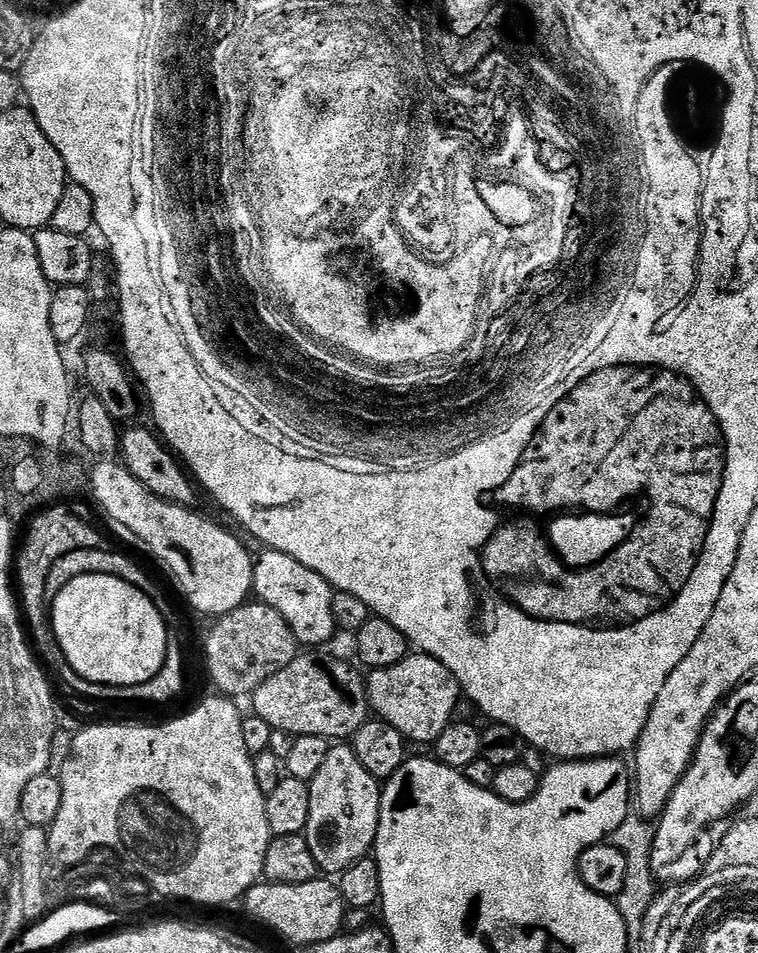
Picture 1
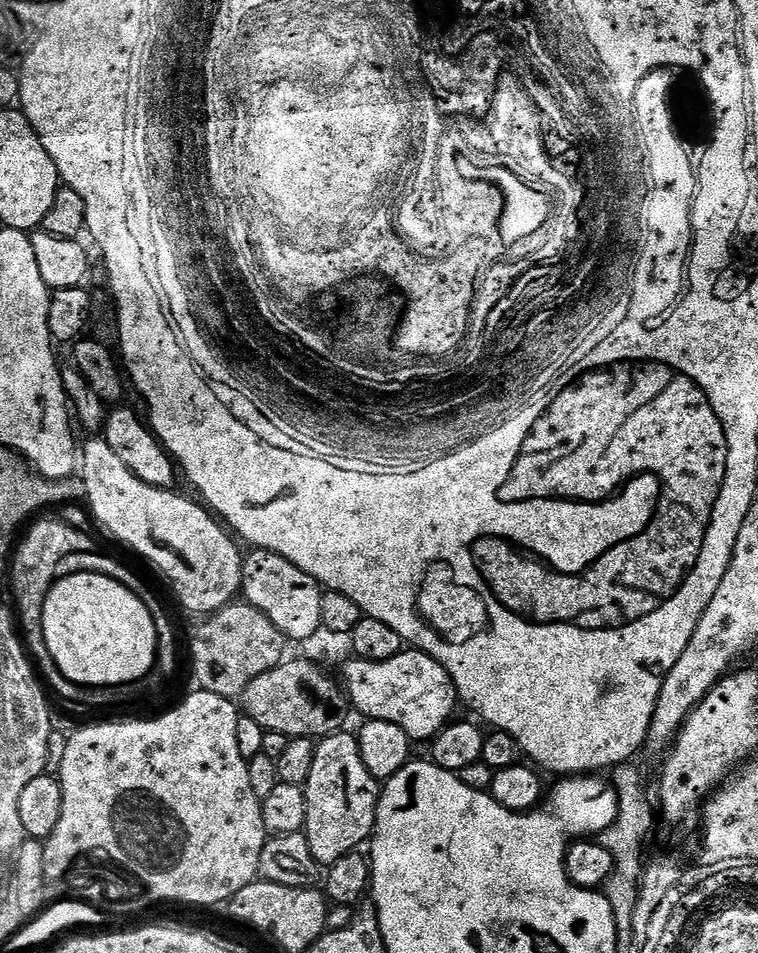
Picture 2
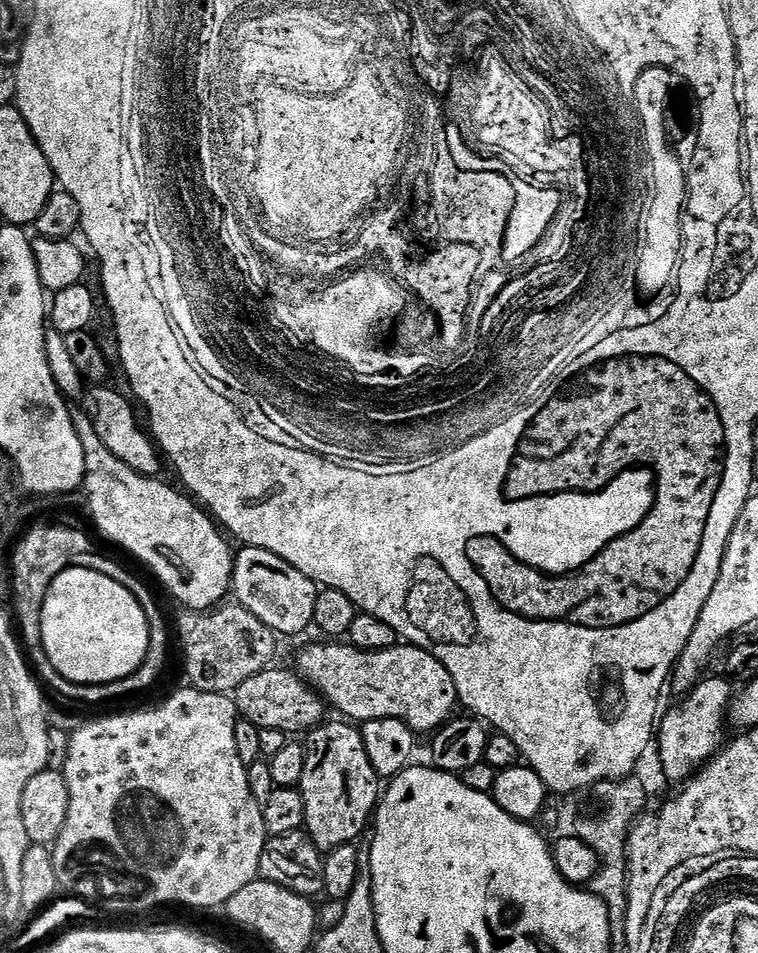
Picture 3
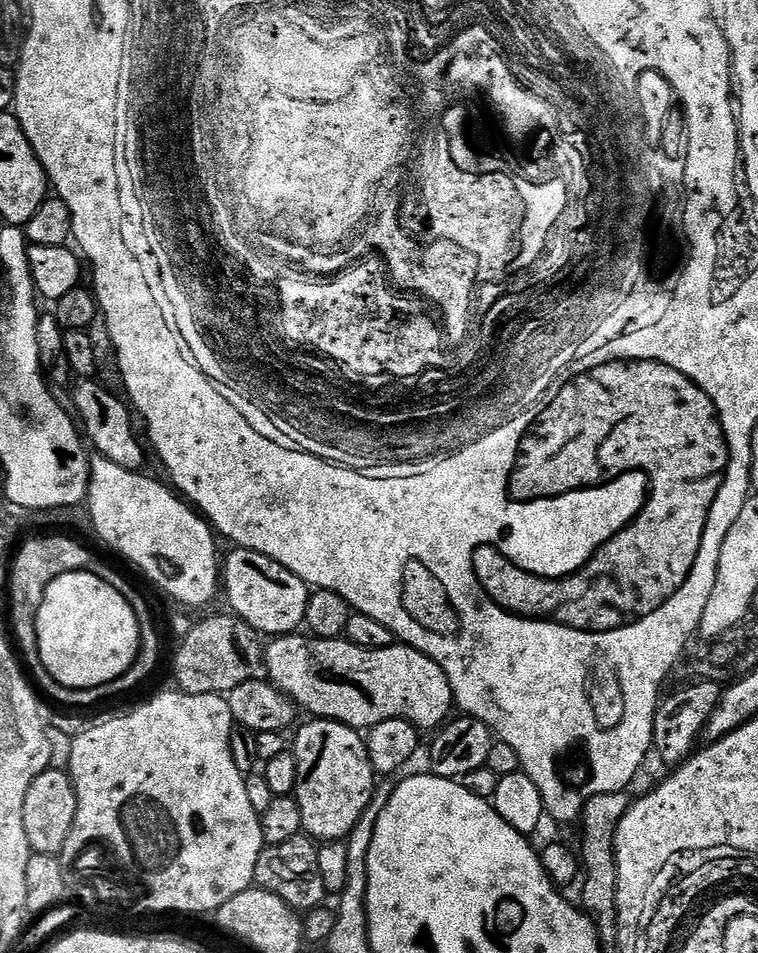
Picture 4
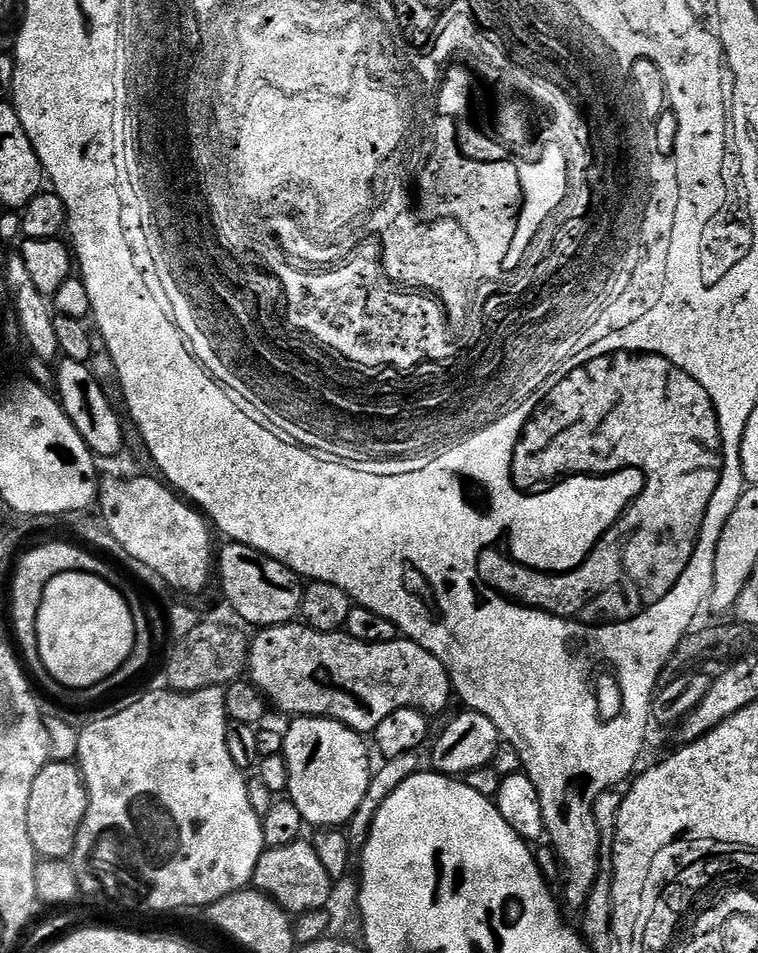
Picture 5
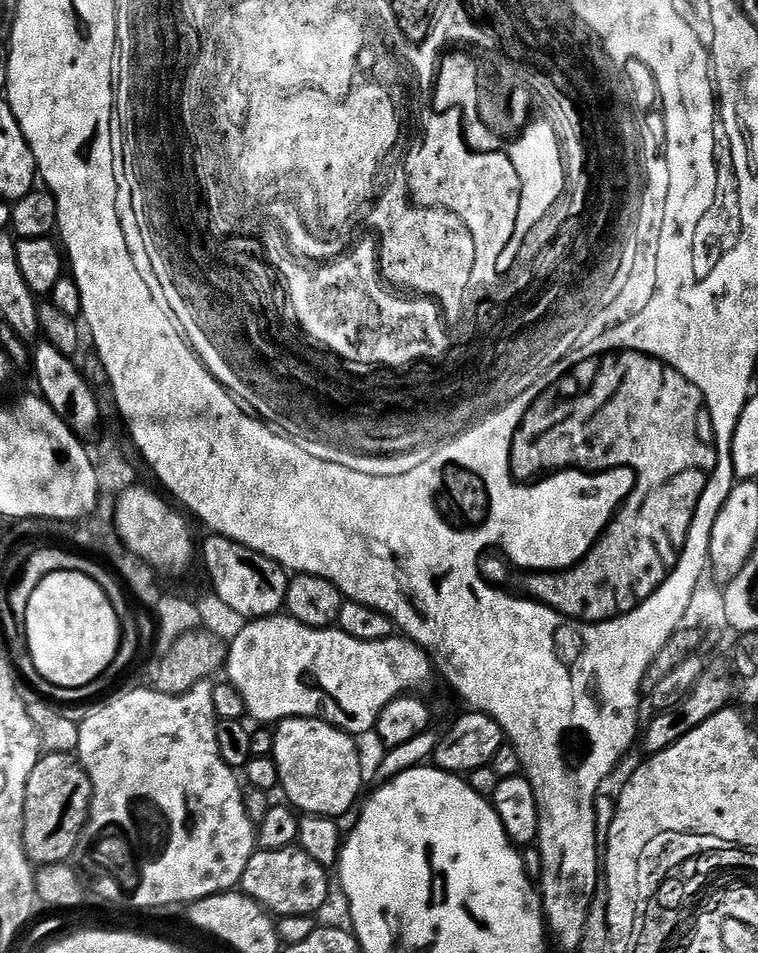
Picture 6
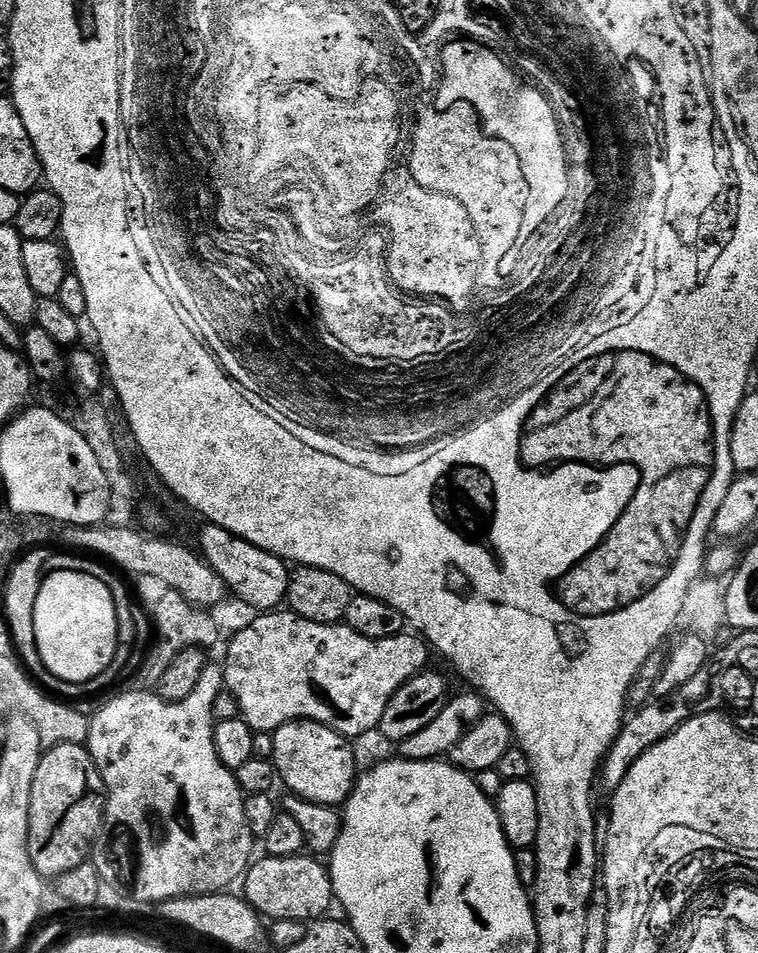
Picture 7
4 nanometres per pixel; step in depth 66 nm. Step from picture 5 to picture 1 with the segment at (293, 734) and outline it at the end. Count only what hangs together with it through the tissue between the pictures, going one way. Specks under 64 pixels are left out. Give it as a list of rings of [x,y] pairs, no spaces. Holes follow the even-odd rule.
[[[336,742],[329,747],[321,769],[308,784],[310,814],[302,833],[321,873],[346,872],[373,851],[381,791],[381,781],[372,777],[362,762],[358,762],[351,746]]]

